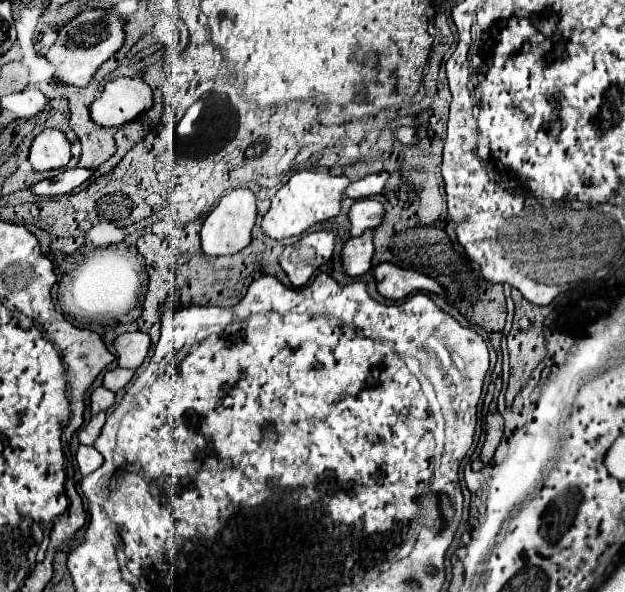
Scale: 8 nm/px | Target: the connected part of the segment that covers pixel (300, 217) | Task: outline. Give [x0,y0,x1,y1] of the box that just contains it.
[262,171,350,239]

